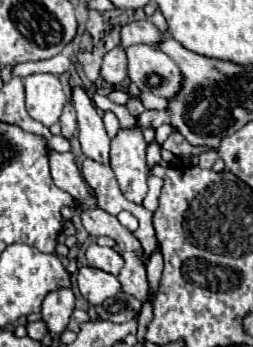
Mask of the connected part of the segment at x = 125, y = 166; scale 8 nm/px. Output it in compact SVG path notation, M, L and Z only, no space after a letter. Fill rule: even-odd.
M139 124L121 128L111 140L111 170L117 176L123 196L135 204L141 204L147 194L145 148L147 142Z

